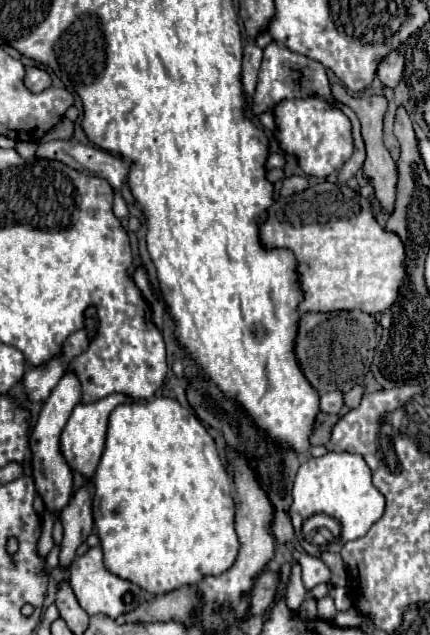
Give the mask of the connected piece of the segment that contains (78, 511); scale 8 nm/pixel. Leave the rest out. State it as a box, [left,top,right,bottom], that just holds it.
[59,486,93,568]

